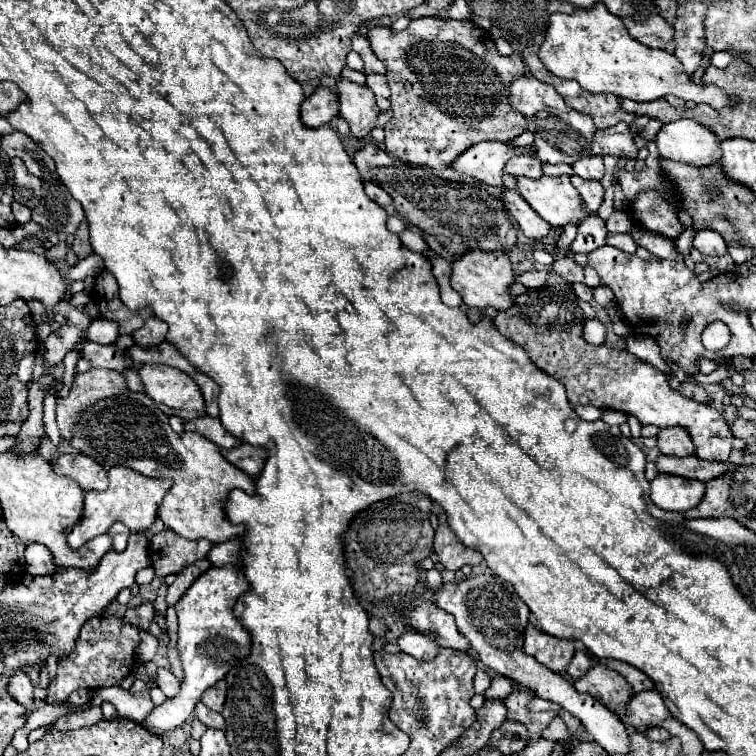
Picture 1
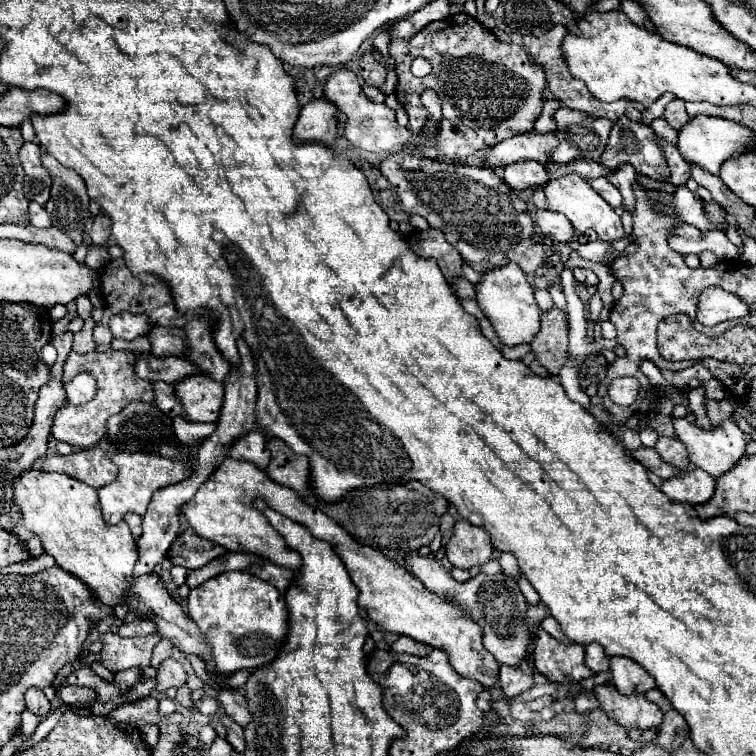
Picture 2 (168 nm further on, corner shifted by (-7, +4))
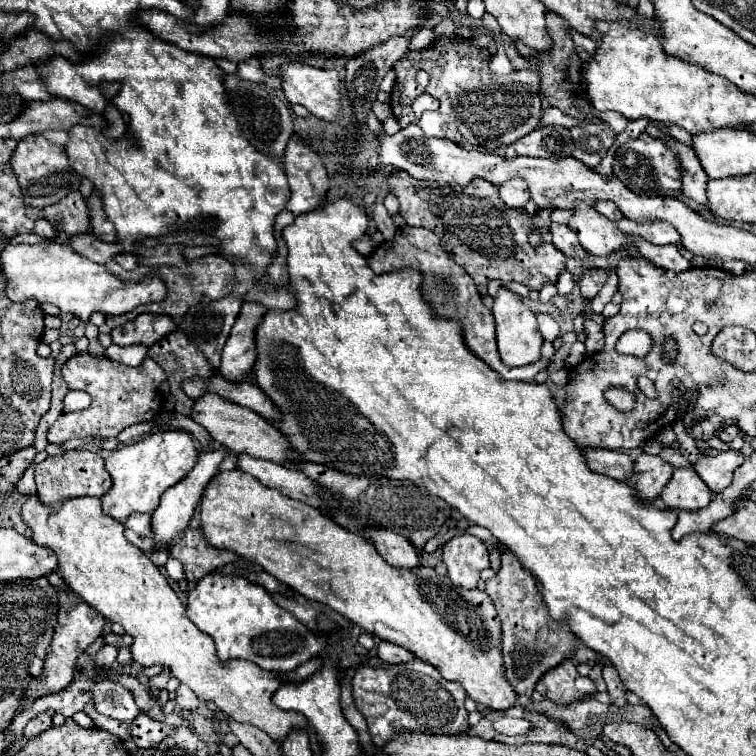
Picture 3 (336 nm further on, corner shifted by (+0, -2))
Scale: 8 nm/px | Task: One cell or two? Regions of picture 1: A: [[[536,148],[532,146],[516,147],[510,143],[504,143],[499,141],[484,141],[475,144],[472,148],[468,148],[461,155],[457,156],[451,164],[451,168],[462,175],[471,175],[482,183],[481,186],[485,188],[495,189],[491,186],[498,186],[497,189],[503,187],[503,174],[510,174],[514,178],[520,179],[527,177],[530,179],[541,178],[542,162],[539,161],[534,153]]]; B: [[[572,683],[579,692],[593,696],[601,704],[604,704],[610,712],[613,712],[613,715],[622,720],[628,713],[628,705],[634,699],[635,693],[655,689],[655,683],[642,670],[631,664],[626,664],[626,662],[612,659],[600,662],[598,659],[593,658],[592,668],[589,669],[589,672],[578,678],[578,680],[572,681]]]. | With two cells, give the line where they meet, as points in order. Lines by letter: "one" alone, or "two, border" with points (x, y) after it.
A: two, border (533, 155), (513, 155), (504, 164), (504, 172)
B: two, border (602, 663), (616, 671), (635, 692)

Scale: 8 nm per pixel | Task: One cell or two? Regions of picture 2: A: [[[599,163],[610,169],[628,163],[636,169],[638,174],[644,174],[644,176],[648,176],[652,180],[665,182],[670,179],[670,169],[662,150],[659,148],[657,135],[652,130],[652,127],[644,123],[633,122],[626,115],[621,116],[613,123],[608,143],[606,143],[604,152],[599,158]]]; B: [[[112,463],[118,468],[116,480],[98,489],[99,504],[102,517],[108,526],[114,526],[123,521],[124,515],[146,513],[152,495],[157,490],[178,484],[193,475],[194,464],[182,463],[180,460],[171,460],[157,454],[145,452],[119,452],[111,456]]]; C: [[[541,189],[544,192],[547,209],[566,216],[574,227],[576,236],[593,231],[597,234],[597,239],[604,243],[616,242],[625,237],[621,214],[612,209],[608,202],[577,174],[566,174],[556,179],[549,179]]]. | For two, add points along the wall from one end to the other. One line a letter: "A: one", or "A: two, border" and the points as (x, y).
A: one
B: one
C: one

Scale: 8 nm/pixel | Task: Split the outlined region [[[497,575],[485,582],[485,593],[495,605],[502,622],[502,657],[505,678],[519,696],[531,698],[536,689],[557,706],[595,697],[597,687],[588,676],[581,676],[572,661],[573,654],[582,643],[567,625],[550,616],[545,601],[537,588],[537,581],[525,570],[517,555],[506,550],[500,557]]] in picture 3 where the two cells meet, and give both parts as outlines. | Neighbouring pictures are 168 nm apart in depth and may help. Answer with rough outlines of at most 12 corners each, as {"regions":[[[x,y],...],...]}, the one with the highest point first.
{"regions":[[[502,552],[485,582],[505,678],[531,698],[582,643],[550,616],[535,577]],[[567,660],[536,690],[557,706],[595,697],[597,687]]]}

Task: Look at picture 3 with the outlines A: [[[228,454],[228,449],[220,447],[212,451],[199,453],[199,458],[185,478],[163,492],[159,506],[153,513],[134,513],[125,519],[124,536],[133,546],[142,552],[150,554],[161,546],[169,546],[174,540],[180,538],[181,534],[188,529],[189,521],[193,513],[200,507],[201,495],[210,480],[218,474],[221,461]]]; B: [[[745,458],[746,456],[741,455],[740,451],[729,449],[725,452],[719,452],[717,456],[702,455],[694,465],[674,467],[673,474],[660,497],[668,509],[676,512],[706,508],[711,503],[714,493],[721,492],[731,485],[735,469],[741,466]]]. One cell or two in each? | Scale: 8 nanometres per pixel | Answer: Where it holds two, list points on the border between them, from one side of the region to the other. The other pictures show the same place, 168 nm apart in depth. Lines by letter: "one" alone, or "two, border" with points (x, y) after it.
A: two, border (152, 513), (151, 528), (153, 546), (155, 548)
B: two, border (694, 465), (693, 468), (696, 474), (714, 492)

